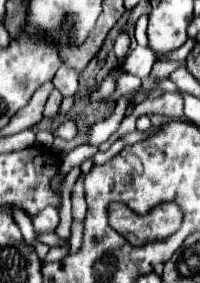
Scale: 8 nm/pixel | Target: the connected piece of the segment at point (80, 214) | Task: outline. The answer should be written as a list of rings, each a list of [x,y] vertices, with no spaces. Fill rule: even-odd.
[[[78,177],[72,189],[72,219],[84,221],[86,217],[86,201],[84,201],[84,177]]]

